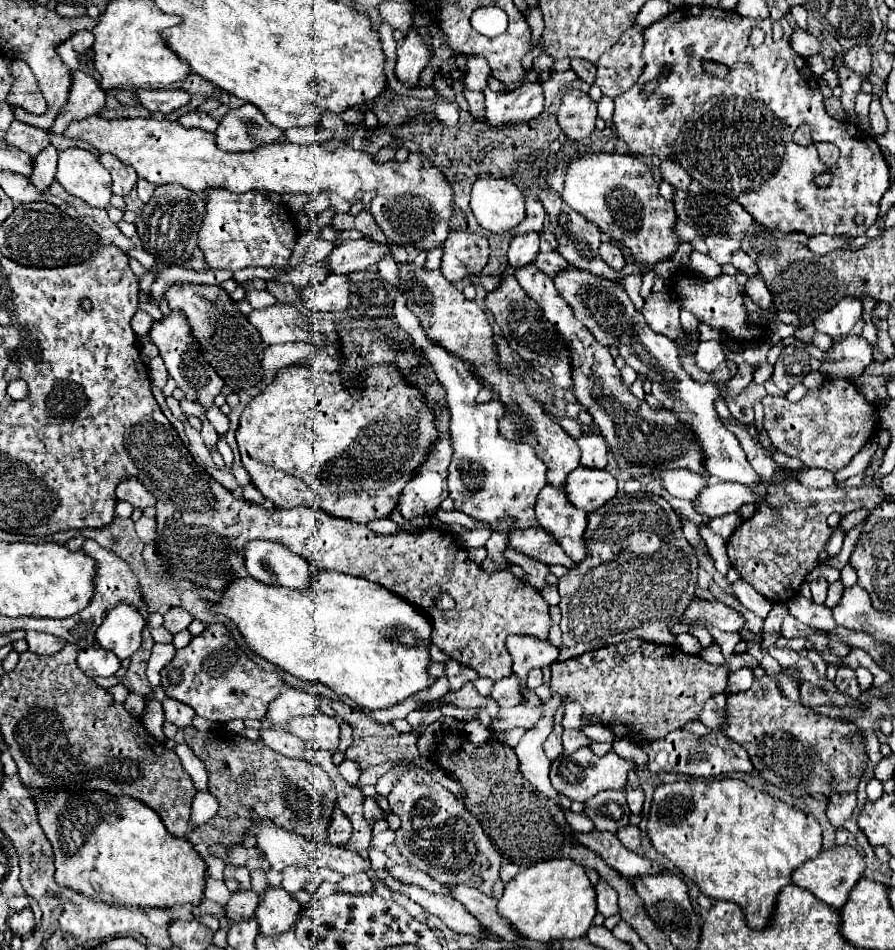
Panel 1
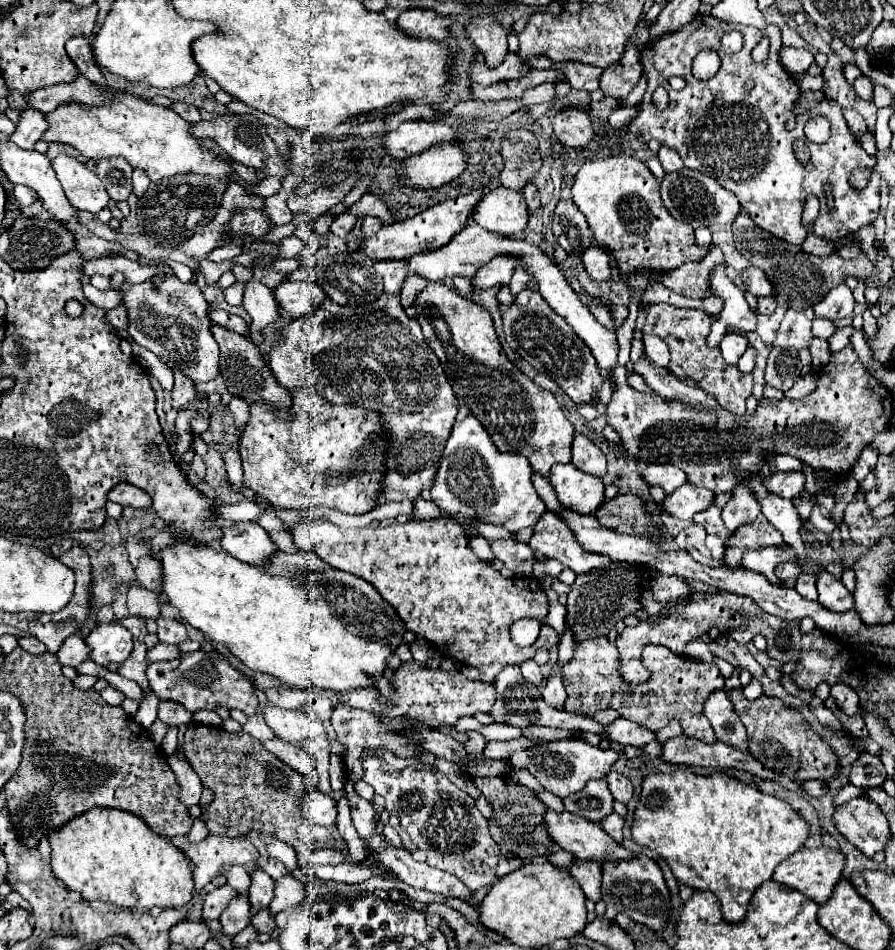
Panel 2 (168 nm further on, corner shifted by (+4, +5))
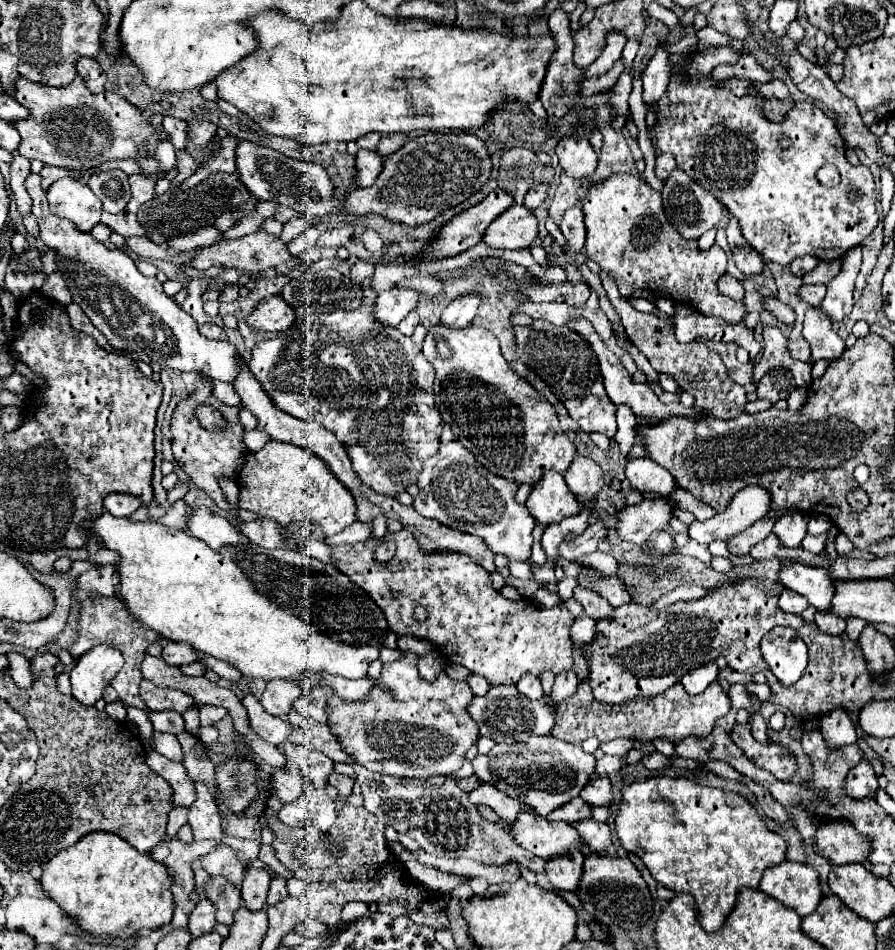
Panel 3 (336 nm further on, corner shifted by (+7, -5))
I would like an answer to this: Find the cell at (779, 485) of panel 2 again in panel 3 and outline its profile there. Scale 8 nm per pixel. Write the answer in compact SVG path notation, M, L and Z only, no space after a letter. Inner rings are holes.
M745 486L731 500L729 508L723 514L715 514L705 522L693 522L687 530L689 538L713 542L713 540L729 540L731 536L743 532L751 524L755 524L761 516L767 514L771 502L771 494L761 486Z

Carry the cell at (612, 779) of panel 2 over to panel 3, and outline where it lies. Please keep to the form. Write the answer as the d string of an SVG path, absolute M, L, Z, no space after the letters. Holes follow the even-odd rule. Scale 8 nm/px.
M593 776L593 780L589 780L589 784L585 784L585 788L581 790L581 798L587 804L609 806L609 802L611 802L611 782L609 782L609 778Z

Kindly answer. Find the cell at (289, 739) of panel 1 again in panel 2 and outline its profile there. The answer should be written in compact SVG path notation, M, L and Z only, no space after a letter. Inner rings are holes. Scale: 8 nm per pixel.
M282 738L266 740L266 742L264 742L264 748L266 748L268 752L272 752L274 756L278 756L278 758L280 758L282 762L286 762L288 766L292 766L294 770L298 770L300 774L304 774L310 790L316 788L316 768L314 768L312 758L308 756L306 750L302 750L302 748L296 746L296 744L284 742Z

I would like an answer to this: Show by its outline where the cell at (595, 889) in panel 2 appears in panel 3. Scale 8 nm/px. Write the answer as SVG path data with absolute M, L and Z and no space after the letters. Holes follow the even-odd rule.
M569 852L569 856L557 856L553 860L545 862L545 874L551 882L553 888L559 890L575 890L579 880L581 880L581 872L583 872L583 852Z

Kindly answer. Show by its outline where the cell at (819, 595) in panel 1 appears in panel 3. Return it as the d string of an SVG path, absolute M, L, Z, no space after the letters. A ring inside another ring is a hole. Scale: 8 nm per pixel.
M783 590L783 592L781 592L781 596L779 596L779 602L777 602L777 606L779 606L783 612L801 614L801 612L803 612L803 610L809 606L809 602L807 602L803 596L799 596L797 592Z

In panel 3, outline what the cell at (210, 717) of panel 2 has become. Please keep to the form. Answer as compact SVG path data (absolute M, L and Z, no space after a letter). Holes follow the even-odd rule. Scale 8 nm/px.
M191 708L189 712L185 712L183 720L185 720L185 730L195 732L199 728L199 708Z

